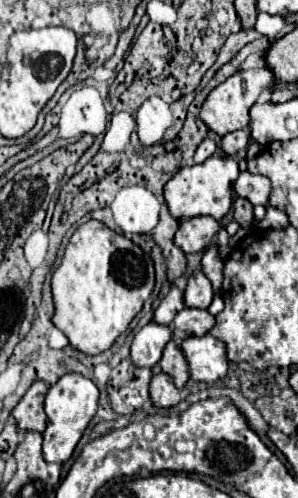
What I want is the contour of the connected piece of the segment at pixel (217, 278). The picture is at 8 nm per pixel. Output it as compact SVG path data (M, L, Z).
M211 245L205 251L201 263L203 263L203 273L209 277L209 281L213 285L213 291L219 293L221 283L223 283L223 261L217 257L217 245Z

